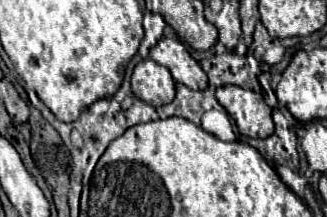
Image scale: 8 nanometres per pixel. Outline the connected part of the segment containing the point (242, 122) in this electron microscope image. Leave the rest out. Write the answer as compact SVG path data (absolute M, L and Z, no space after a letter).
M224 85L216 91L218 103L236 121L242 135L254 139L266 139L274 133L272 109L266 105L264 97L252 89L242 89L238 85Z

